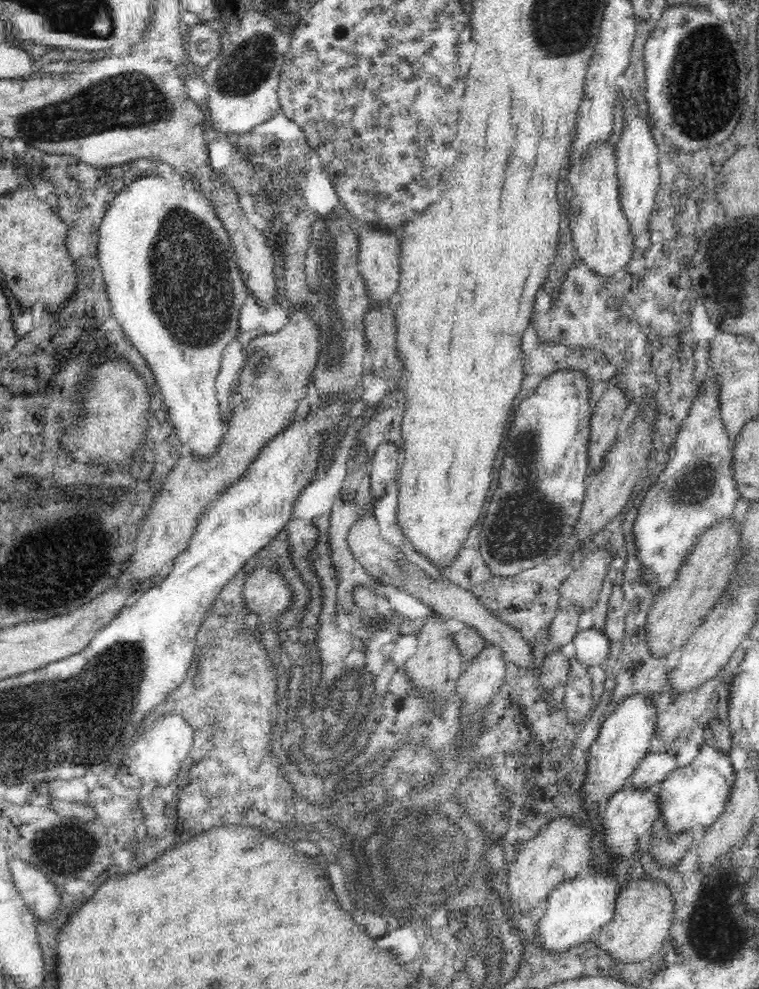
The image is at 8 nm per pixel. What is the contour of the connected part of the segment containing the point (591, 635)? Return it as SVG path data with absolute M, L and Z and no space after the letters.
M579 629L572 642L576 647L576 660L586 667L599 666L610 653L610 641L601 629Z

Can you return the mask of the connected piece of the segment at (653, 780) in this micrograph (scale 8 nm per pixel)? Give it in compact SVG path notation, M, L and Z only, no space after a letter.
M669 752L648 754L639 762L629 780L638 790L646 790L661 783L677 766L676 756Z

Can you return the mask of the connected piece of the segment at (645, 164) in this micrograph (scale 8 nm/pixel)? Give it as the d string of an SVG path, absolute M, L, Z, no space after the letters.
M634 98L625 99L624 130L615 148L622 211L629 219L630 230L634 239L648 230L650 211L653 210L660 182L658 149L654 132L650 129L650 123L646 123L642 113L635 107L635 102L636 99Z

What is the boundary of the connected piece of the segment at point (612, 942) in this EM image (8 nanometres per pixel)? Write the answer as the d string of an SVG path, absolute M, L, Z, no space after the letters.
M646 878L624 885L618 895L613 918L595 936L596 945L622 963L644 962L658 952L670 932L674 916L675 902L669 886L665 878Z

